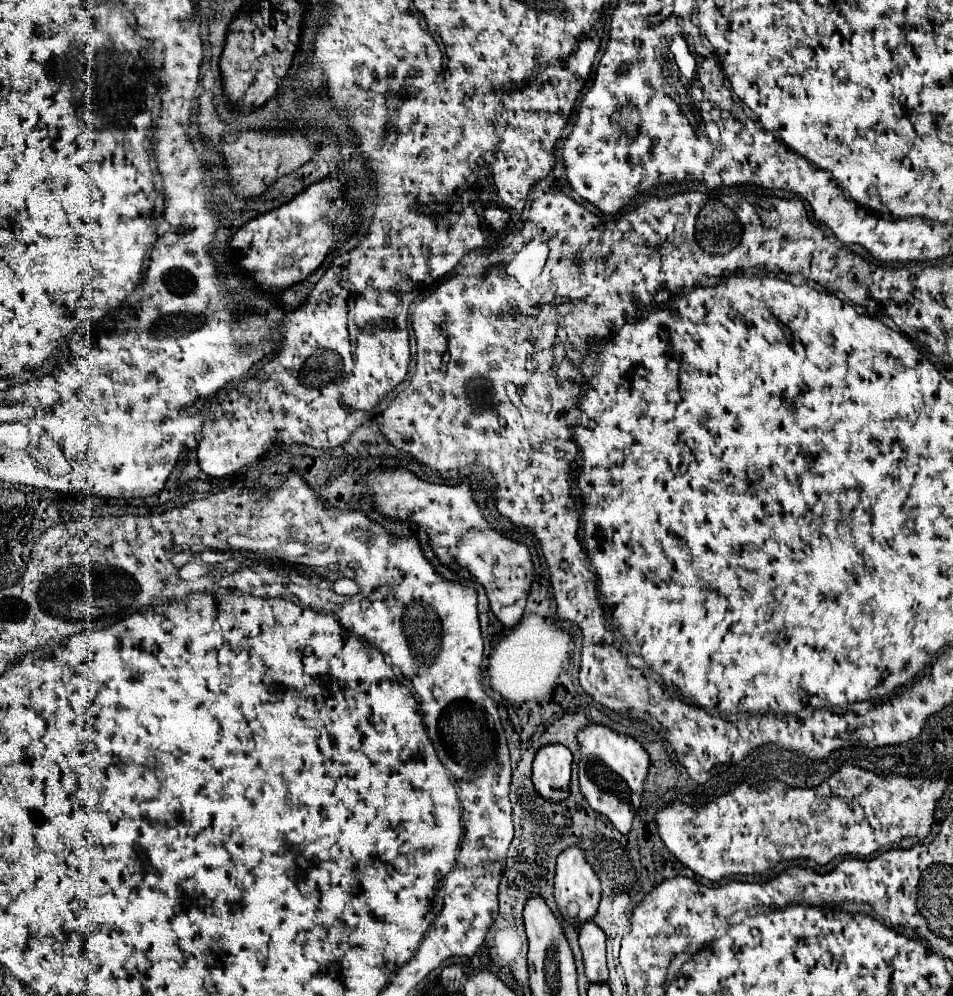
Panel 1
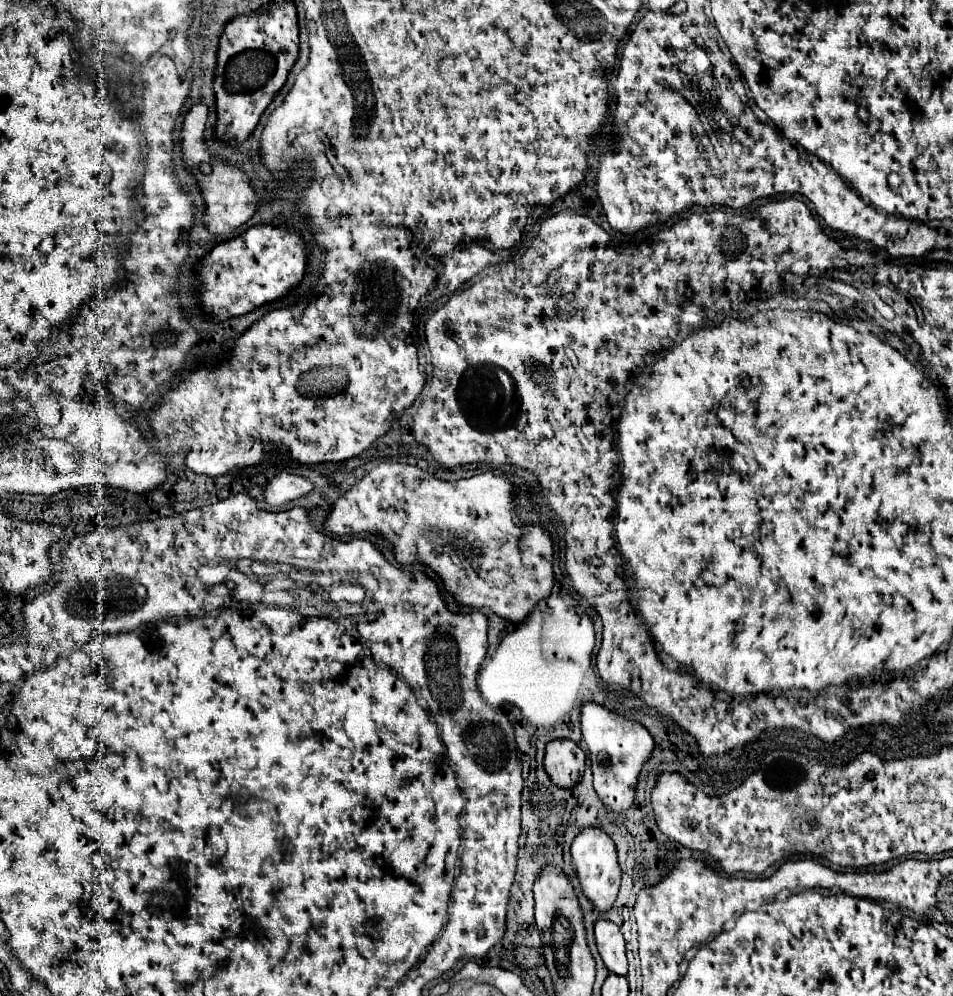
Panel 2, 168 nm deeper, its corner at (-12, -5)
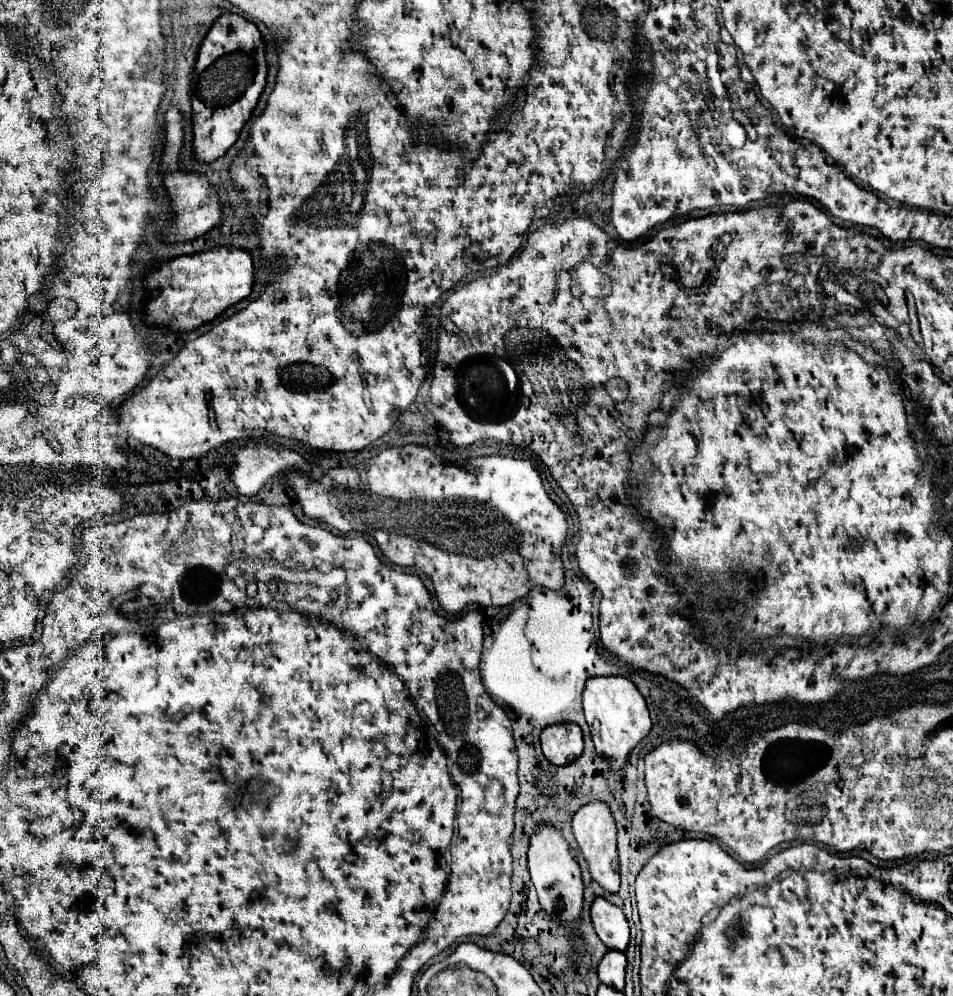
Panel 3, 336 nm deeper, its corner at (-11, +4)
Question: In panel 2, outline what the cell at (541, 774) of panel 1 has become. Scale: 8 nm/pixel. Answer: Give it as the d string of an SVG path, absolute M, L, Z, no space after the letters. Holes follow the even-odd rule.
M556 739L546 745L544 769L550 775L550 779L564 789L570 789L578 783L584 763L586 753L580 749L578 743L570 739Z

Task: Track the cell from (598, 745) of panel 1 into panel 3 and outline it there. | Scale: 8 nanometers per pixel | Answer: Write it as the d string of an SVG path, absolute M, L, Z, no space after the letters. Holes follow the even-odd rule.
M605 676L589 678L583 690L583 712L589 724L595 750L607 762L609 770L617 772L625 766L631 750L651 732L651 718L647 704L635 684L625 676Z

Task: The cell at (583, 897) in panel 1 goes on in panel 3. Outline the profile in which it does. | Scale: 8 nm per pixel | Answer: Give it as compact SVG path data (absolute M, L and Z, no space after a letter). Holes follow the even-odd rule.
M591 802L585 804L575 816L573 816L573 834L575 840L579 844L579 850L583 854L583 858L587 860L591 878L607 892L615 894L619 890L619 862L617 862L617 828L615 828L615 820L611 816L611 810L607 804L603 802Z

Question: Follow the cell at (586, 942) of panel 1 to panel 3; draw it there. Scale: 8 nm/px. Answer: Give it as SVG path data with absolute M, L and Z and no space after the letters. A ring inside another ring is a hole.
M595 898L591 906L591 920L597 936L609 950L625 952L629 944L629 924L621 908L613 906L605 898Z

